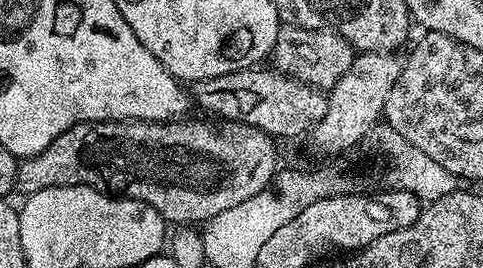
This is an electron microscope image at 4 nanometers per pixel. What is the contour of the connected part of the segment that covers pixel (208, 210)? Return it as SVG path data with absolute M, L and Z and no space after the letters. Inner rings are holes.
M182 118L180 120L167 120L158 122L155 120L86 120L79 122L70 128L62 128L58 136L53 138L50 144L46 144L41 152L35 152L26 155L17 166L17 186L16 191L21 194L30 192L38 192L39 190L47 190L55 186L75 186L76 184L86 184L92 188L100 188L110 194L116 194L121 198L131 200L141 200L144 204L150 204L165 219L173 226L201 226L217 214L222 214L223 210L228 210L231 206L237 206L241 202L259 194L264 188L273 183L274 177L279 171L277 164L277 148L274 137L261 132L258 128L247 128L240 124L230 123L228 126L222 126L220 123L209 125L205 120L188 120Z

